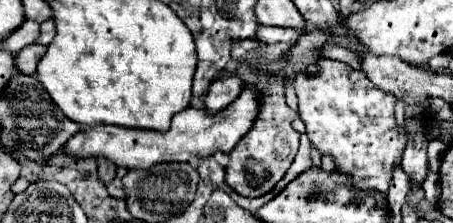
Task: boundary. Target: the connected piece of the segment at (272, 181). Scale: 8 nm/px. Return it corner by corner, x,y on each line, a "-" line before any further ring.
246,65
238,67
236,73
246,83
250,81
260,89
262,107
260,107
260,115
258,115
254,127
250,129
250,133
246,133
236,143
236,147
230,151
230,163
226,167
226,183
242,197
260,197
260,195
274,189
274,185
286,175
288,167
294,161
294,155
298,151
300,135
292,129
292,119
298,113
292,111
284,101
284,83
282,83
282,79
272,79
264,71
258,73
258,75
252,75
252,73
248,73

